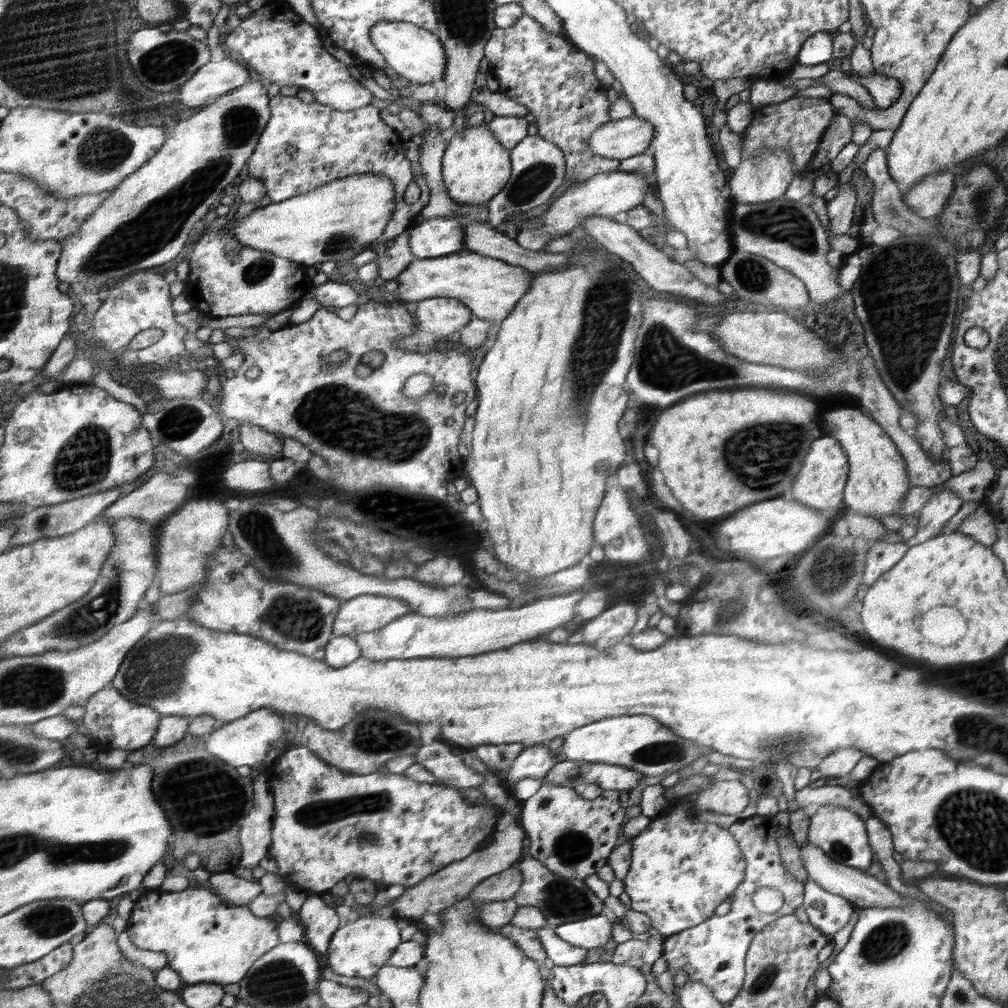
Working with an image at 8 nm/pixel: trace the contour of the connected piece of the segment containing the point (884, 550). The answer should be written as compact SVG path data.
M884 540L874 541L873 545L874 552L870 552L870 556L866 555L865 560L866 580L862 580L868 586L874 584L885 572L896 566L910 547L907 542L886 543Z

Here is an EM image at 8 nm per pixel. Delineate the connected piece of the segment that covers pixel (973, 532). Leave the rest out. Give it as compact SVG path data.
M981 504L957 528L957 532L968 534L980 544L992 546L997 539L996 519L990 513L986 504Z

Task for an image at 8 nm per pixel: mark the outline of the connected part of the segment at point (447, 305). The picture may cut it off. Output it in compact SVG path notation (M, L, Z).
M430 298L420 301L416 308L416 316L418 317L418 326L414 328L411 335L406 335L399 340L399 348L412 353L430 353L436 348L438 340L450 337L454 332L458 332L466 324L470 323L470 308L468 305L462 304L462 301L456 298Z

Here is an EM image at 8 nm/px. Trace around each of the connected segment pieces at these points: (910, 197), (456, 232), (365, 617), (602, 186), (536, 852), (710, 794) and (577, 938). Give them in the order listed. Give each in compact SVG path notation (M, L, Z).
M941 170L925 176L921 182L909 188L908 193L903 194L903 199L915 215L932 219L941 214L954 189L954 176L950 170Z
M437 216L415 224L409 232L409 247L415 259L435 259L456 253L465 241L465 228L454 217Z
M360 595L344 601L334 619L334 637L373 632L410 613L404 600L391 596Z
M612 171L598 173L584 182L572 184L562 196L551 200L550 207L533 219L530 219L518 232L515 238L522 248L529 251L542 251L551 240L559 239L572 229L585 222L591 216L613 217L622 211L628 211L643 202L644 195L650 190L652 182L645 179L643 174L635 172Z
M543 782L532 797L521 802L521 813L518 819L521 827L528 834L526 853L556 876L583 883L590 874L596 874L606 864L610 852L618 844L620 828L624 824L624 814L626 814L626 808L622 808L620 804L620 795L620 790L603 790L598 798L586 800L571 786L554 786Z
M738 779L710 784L696 799L697 810L717 812L721 819L725 814L738 814L748 806L748 790Z
M596 914L588 919L557 926L554 932L562 940L588 951L590 948L601 948L612 938L613 925L604 914Z

